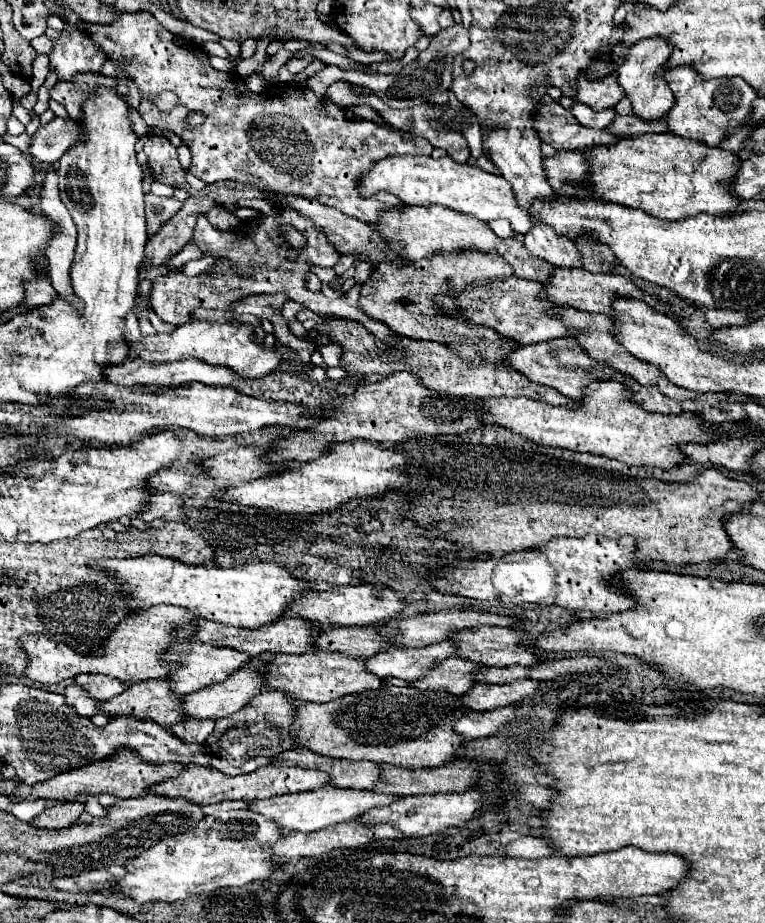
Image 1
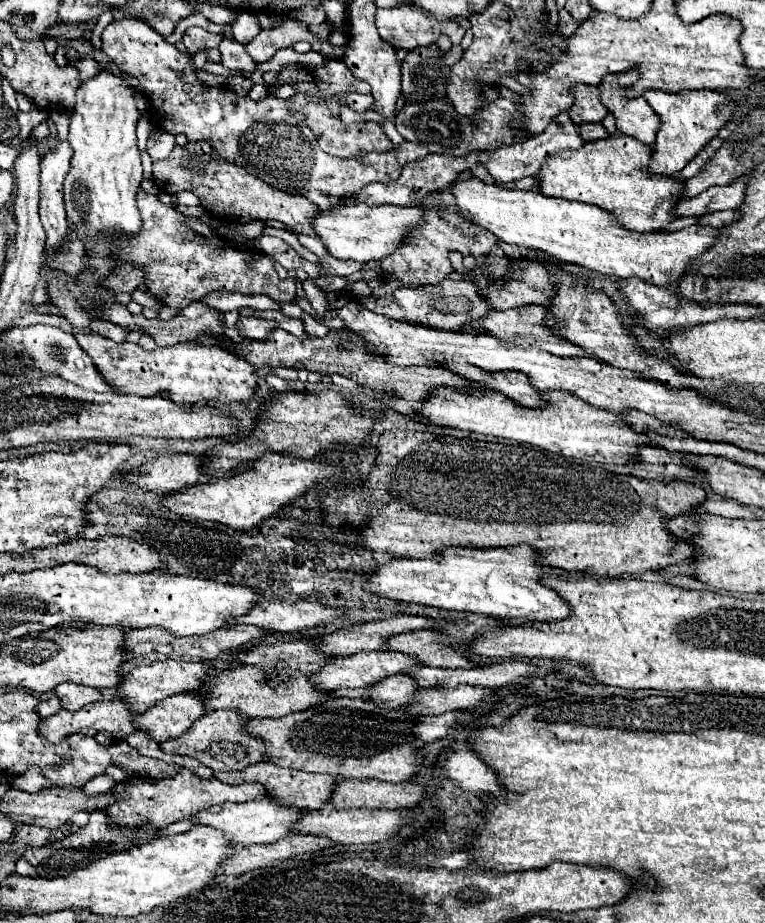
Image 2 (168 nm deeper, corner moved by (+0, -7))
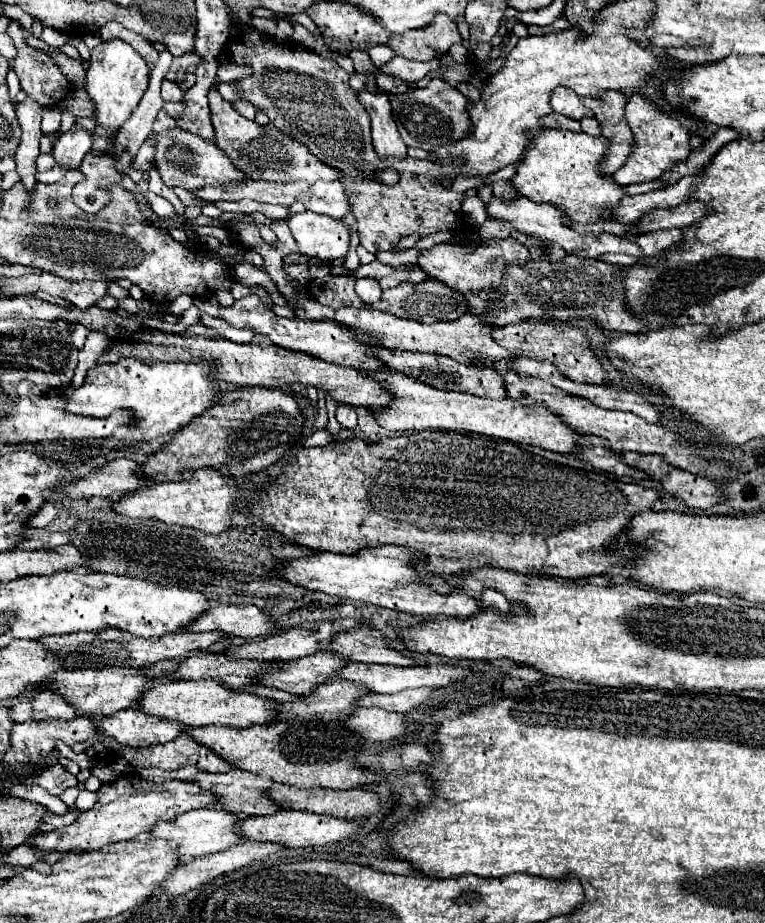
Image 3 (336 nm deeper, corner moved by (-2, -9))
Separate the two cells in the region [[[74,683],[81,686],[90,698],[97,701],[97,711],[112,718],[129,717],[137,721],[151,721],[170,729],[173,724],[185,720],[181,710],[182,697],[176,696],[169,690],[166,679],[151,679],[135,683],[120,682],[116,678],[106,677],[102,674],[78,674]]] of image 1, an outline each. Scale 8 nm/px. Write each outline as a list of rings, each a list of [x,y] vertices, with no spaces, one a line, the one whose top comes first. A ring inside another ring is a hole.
[[[78,674],[74,677],[74,683],[81,686],[88,696],[96,701],[115,698],[127,687],[126,683],[102,674]]]
[[[151,679],[135,683],[129,683],[122,694],[115,698],[103,699],[97,701],[97,711],[107,714],[112,718],[129,717],[137,721],[151,721],[170,729],[173,724],[185,720],[184,713],[181,710],[182,697],[176,696],[169,690],[168,681],[166,679]]]

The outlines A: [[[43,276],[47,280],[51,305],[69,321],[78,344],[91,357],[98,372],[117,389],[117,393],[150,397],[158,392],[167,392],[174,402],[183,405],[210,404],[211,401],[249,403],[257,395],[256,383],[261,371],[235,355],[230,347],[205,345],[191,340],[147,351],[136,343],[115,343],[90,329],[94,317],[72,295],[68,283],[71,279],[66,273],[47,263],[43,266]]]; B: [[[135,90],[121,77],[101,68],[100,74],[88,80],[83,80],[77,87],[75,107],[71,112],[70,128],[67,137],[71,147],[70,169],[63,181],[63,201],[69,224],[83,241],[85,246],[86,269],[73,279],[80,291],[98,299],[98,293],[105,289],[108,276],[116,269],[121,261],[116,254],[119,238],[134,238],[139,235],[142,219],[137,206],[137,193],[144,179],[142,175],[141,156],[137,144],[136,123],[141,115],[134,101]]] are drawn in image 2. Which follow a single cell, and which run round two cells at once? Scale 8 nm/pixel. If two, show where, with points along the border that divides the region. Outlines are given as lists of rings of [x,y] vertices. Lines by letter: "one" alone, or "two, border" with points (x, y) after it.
A: one
B: one

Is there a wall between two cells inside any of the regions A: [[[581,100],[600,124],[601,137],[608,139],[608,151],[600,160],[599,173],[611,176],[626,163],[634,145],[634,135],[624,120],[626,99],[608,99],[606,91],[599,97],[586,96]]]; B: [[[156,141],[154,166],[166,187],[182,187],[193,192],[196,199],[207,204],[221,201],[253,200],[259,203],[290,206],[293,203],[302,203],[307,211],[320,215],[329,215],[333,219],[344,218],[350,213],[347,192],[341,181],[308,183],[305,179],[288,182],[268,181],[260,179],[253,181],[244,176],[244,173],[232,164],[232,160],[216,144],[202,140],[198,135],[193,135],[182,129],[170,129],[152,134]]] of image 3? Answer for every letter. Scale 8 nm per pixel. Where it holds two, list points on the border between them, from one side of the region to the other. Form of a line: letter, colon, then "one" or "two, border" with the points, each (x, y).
A: one
B: two, border (245, 177), (228, 185), (206, 185), (193, 192)

